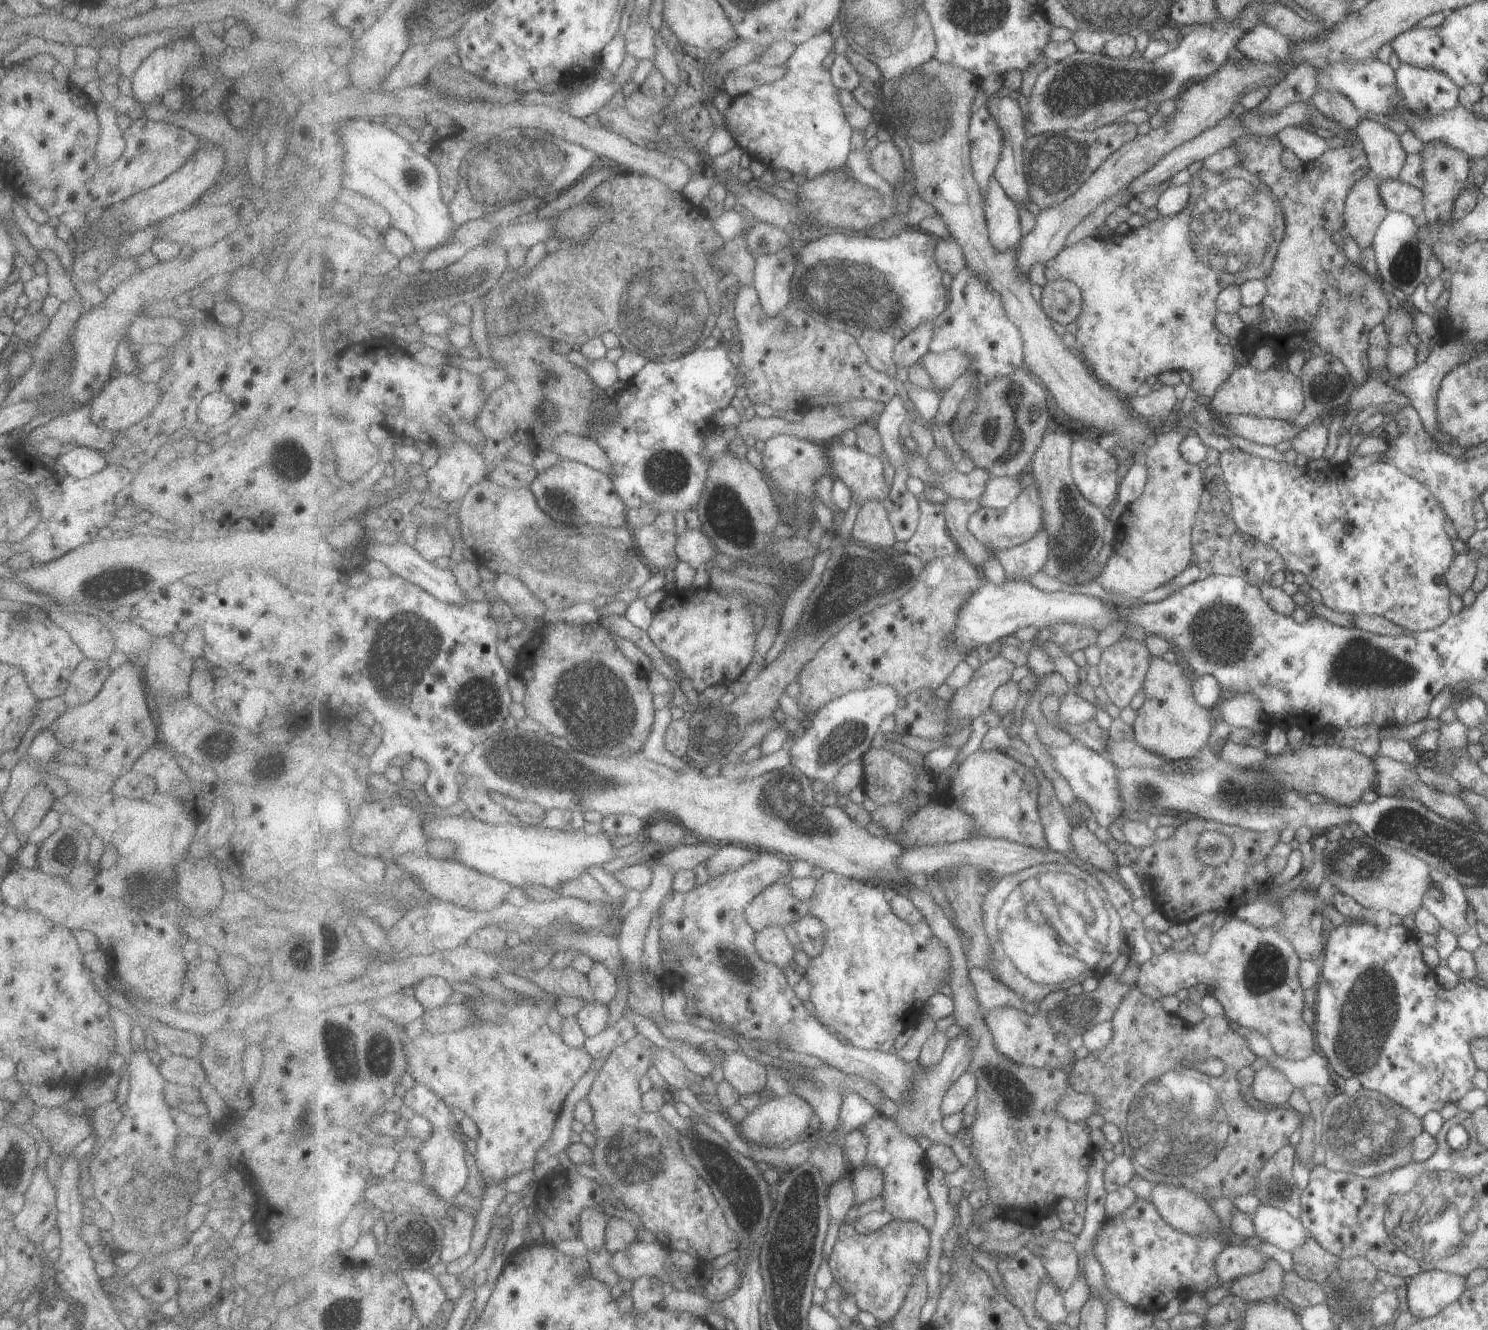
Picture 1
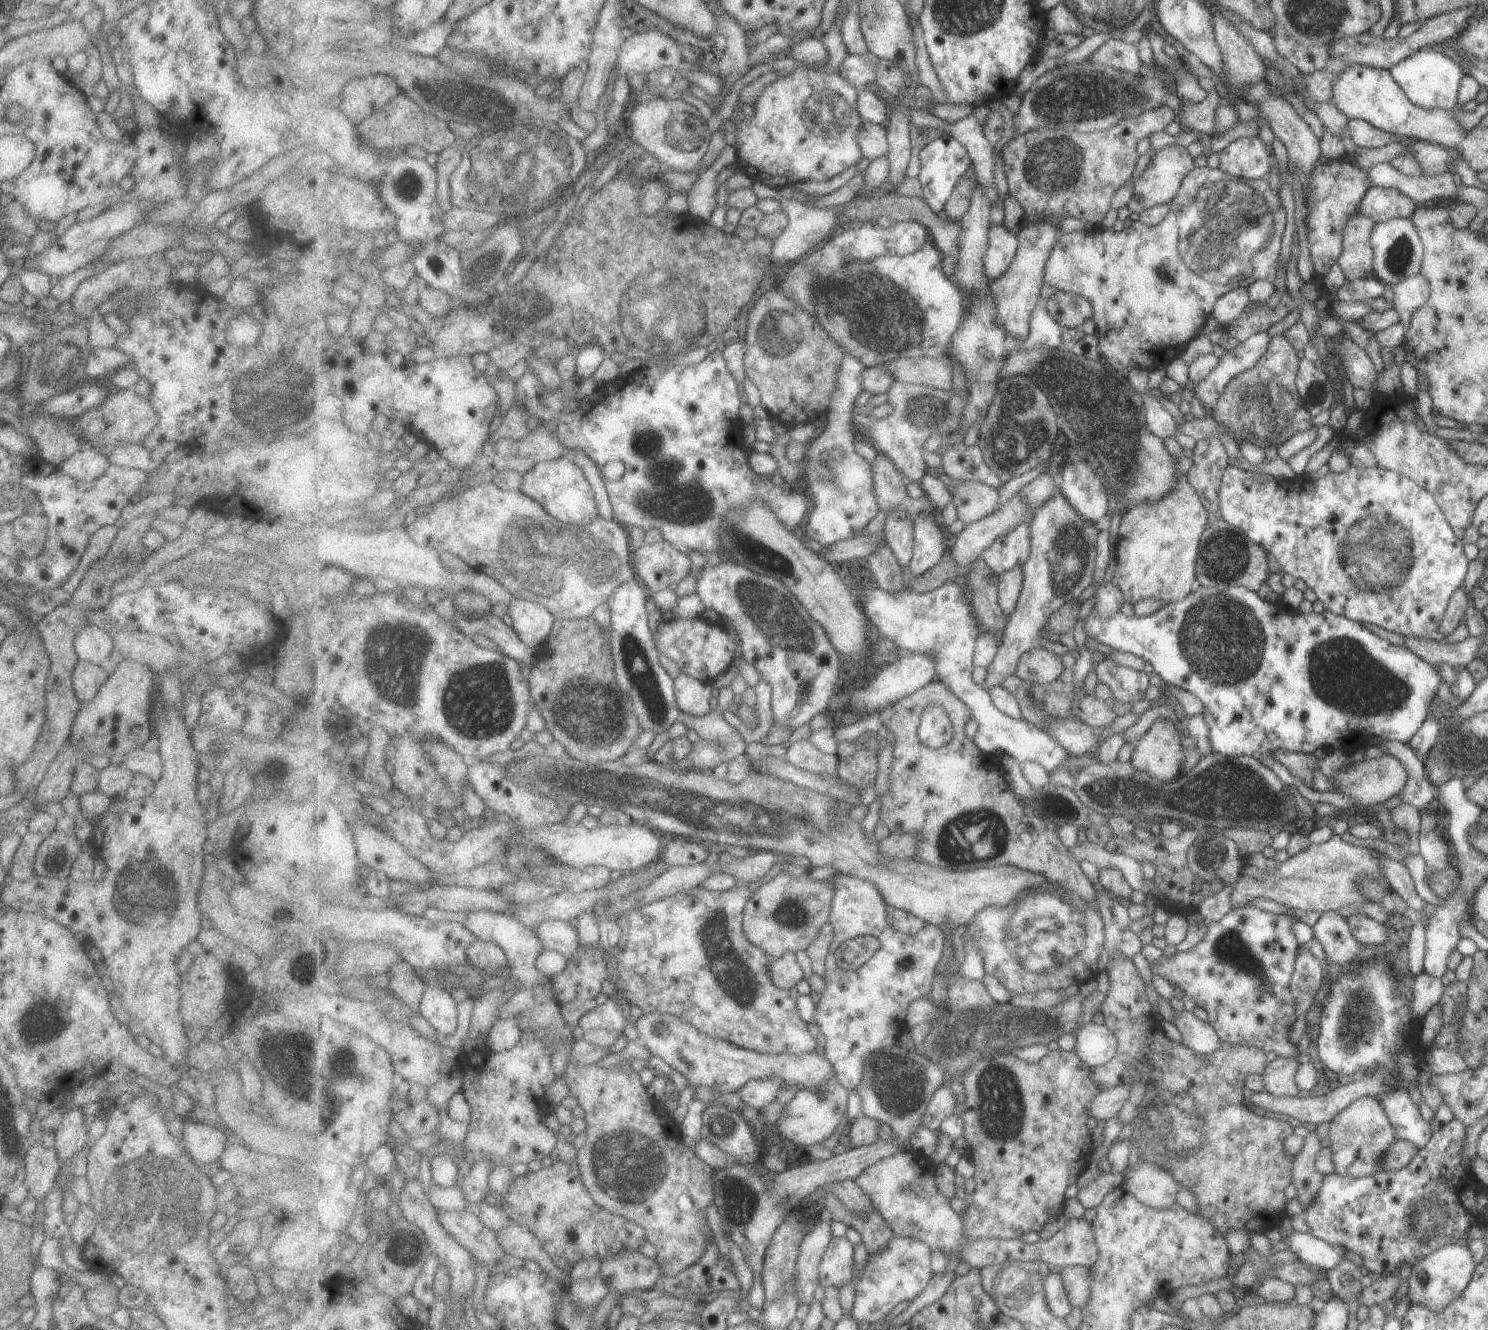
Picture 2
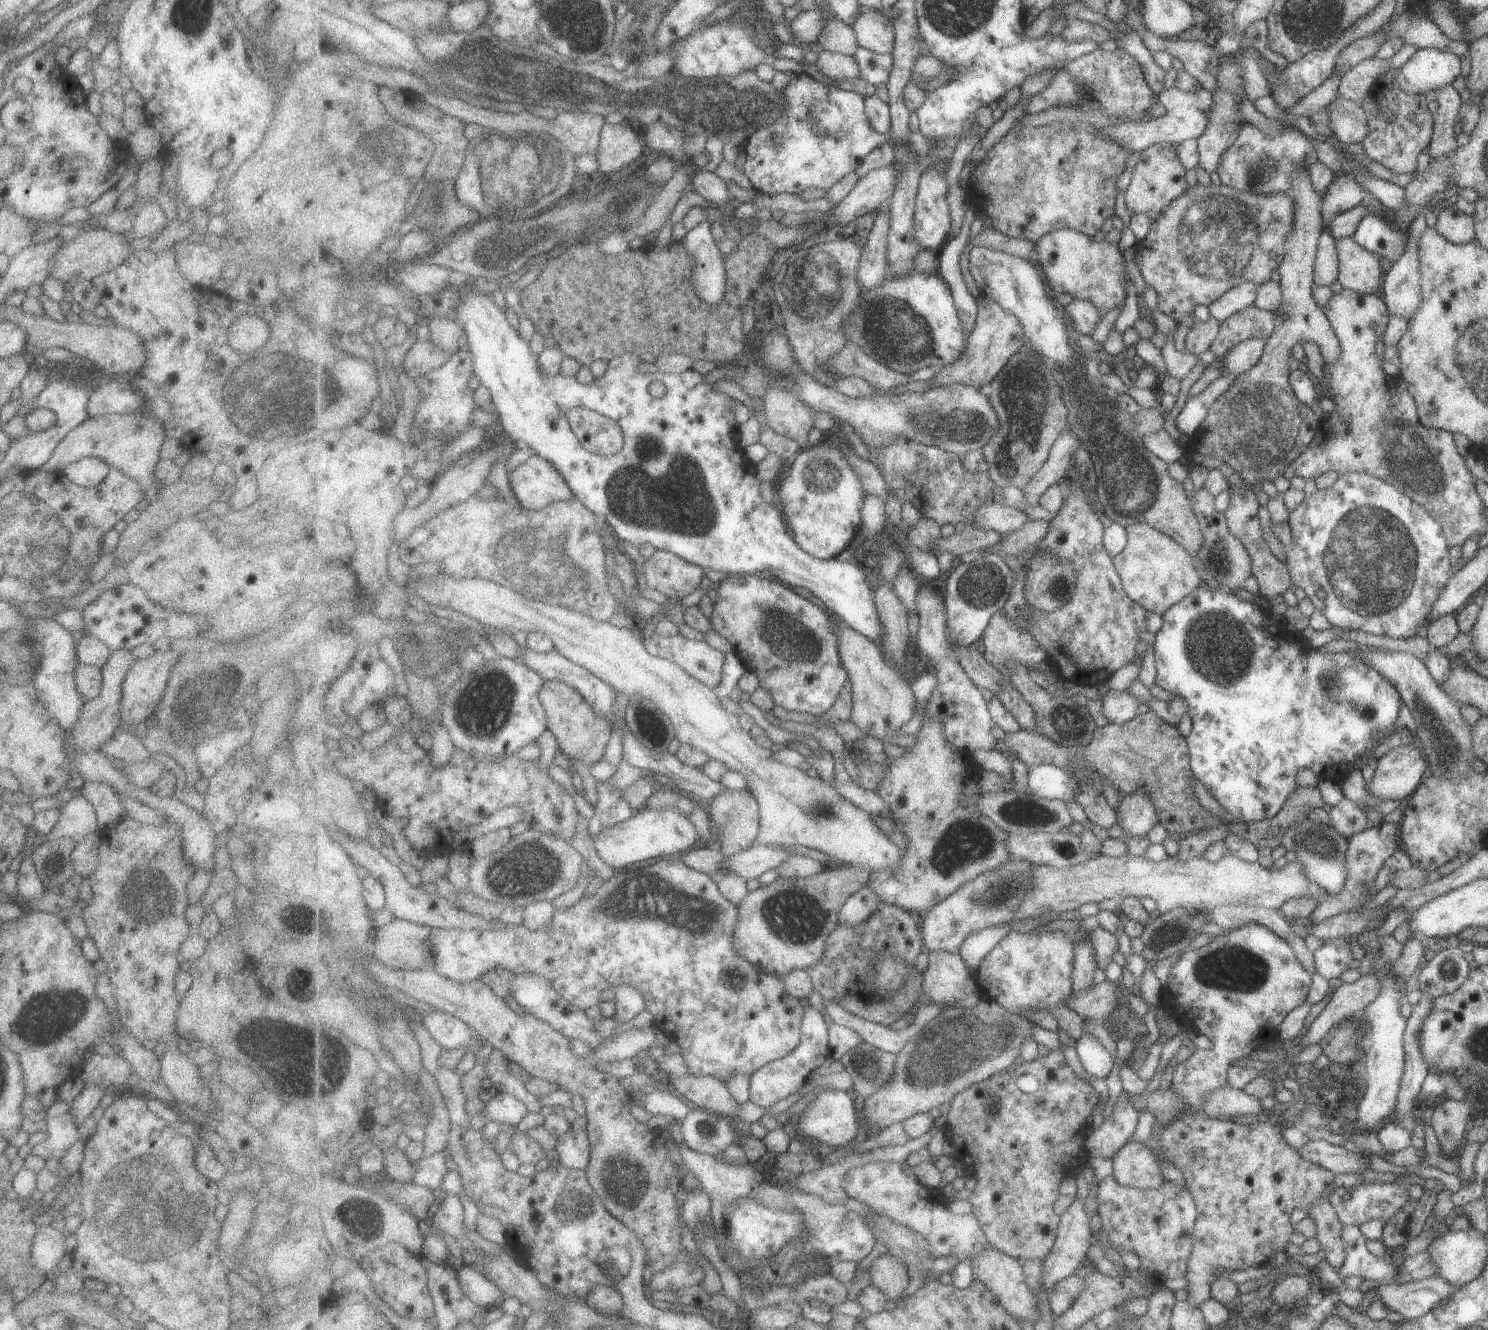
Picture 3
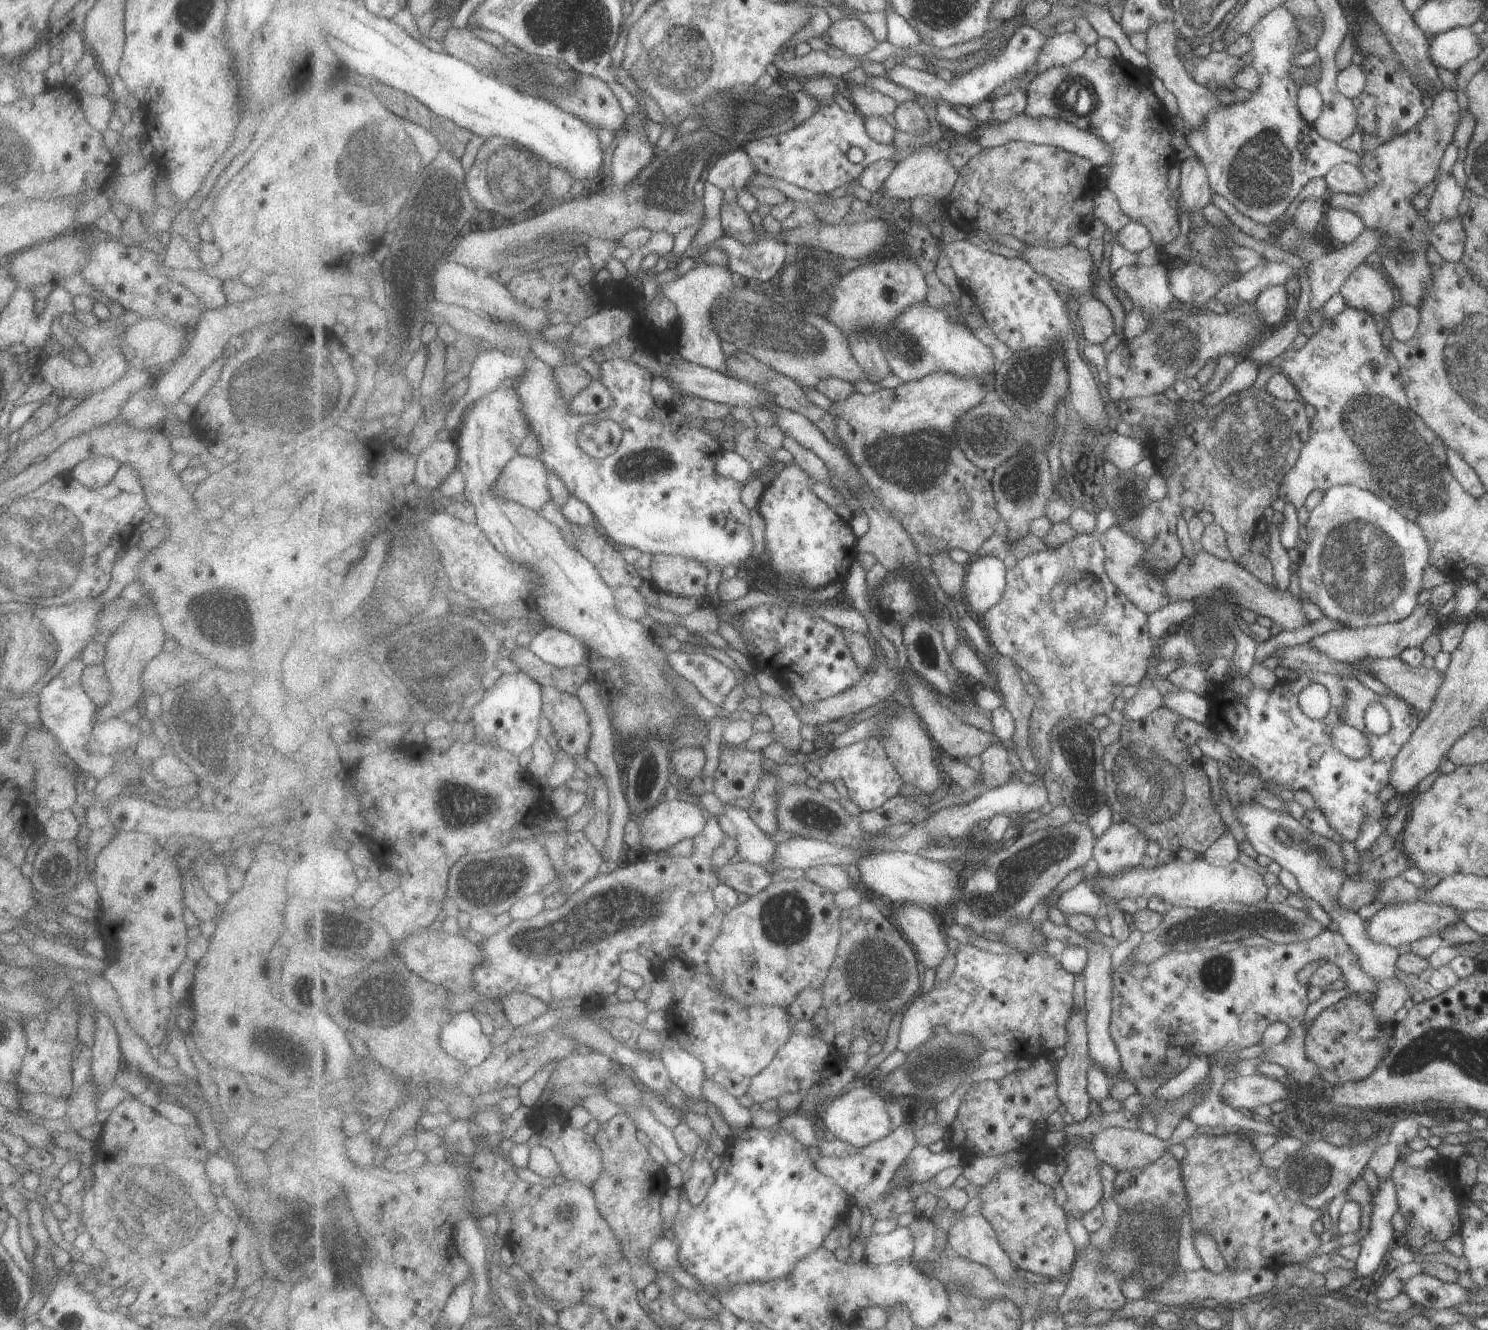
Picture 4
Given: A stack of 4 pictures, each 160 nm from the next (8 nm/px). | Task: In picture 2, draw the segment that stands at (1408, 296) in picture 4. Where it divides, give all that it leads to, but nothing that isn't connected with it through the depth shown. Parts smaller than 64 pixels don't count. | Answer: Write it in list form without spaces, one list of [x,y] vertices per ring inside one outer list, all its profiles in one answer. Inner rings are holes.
[[[1345,156],[1338,160],[1318,161],[1318,166],[1310,172],[1310,216],[1308,216],[1308,241],[1310,243],[1311,262],[1318,277],[1325,276],[1342,254],[1343,232],[1346,222],[1358,211],[1372,182],[1366,170],[1351,162]]]

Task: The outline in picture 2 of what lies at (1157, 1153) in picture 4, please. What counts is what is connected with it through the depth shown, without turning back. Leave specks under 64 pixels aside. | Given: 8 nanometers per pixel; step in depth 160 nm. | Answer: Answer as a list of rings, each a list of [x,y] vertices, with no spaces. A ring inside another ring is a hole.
[[[1140,1157],[1133,1165],[1128,1162],[1122,1172],[1123,1189],[1132,1193],[1141,1204],[1166,1210],[1177,1203],[1176,1196],[1181,1185],[1166,1170],[1160,1170],[1156,1162],[1151,1163]]]

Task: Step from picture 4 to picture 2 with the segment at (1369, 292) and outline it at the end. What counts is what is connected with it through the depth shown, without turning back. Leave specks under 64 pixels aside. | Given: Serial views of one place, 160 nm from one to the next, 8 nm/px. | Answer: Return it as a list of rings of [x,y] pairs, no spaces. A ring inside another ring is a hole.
[[[1355,214],[1344,226],[1342,254],[1337,262],[1348,282],[1362,280],[1373,273],[1374,254],[1370,246],[1370,234],[1374,224],[1372,218]]]

